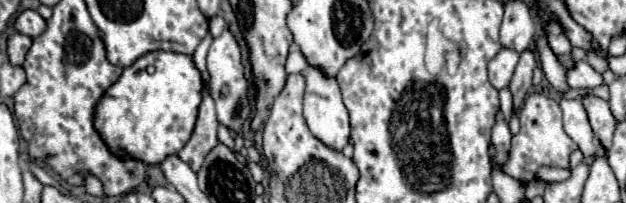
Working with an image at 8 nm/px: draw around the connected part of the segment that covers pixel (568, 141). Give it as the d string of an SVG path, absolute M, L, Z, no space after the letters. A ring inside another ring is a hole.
M530 94L528 100L524 100L524 108L520 110L520 132L512 138L512 150L508 156L508 164L504 166L504 172L508 176L514 176L528 182L528 174L536 174L538 166L556 166L556 168L568 168L570 154L578 148L576 142L564 132L562 128L562 110L560 106L542 96L542 94Z

